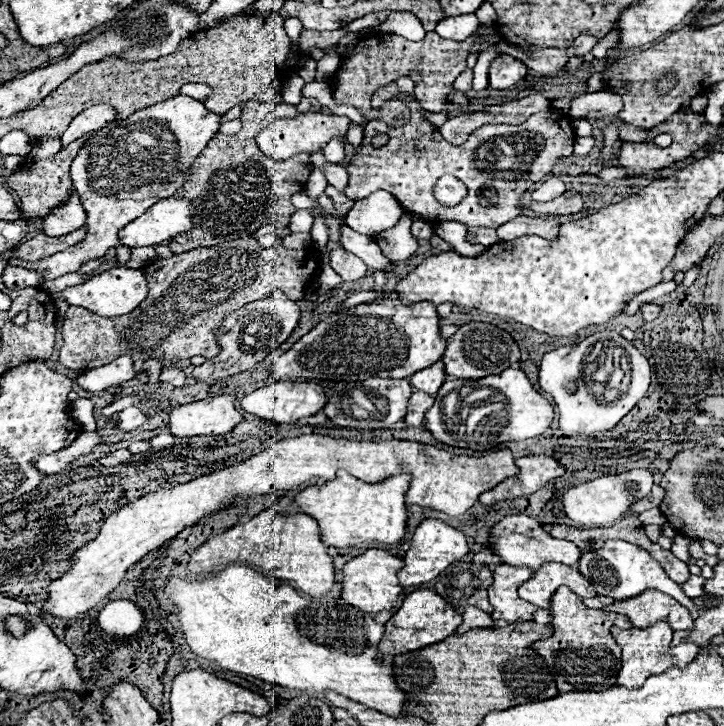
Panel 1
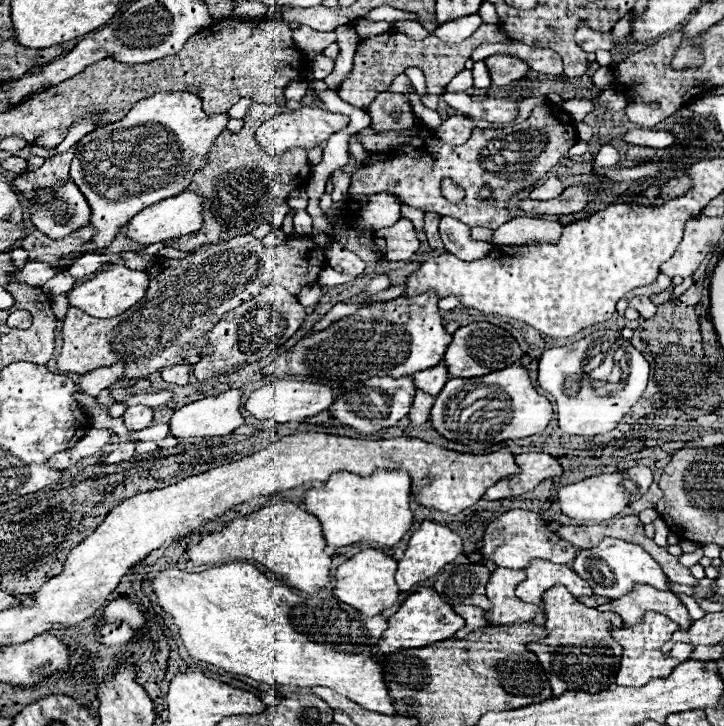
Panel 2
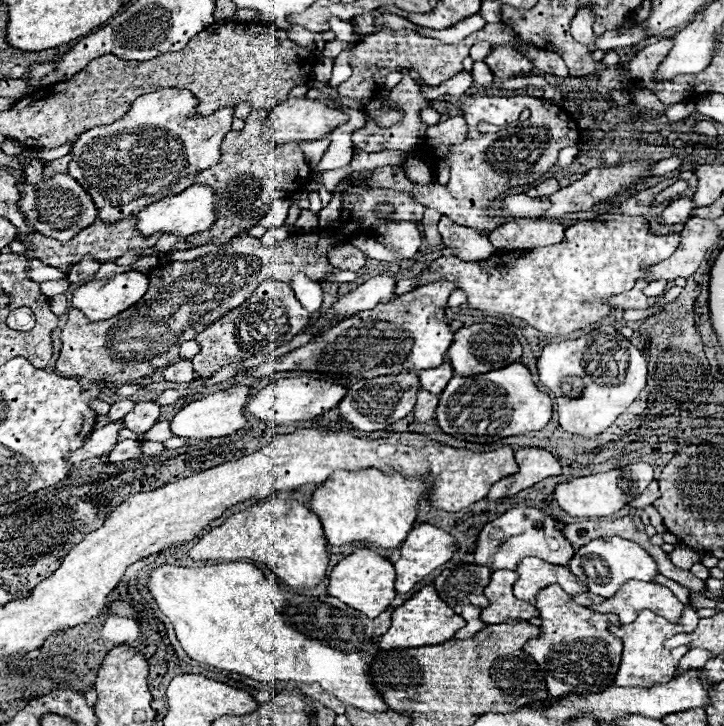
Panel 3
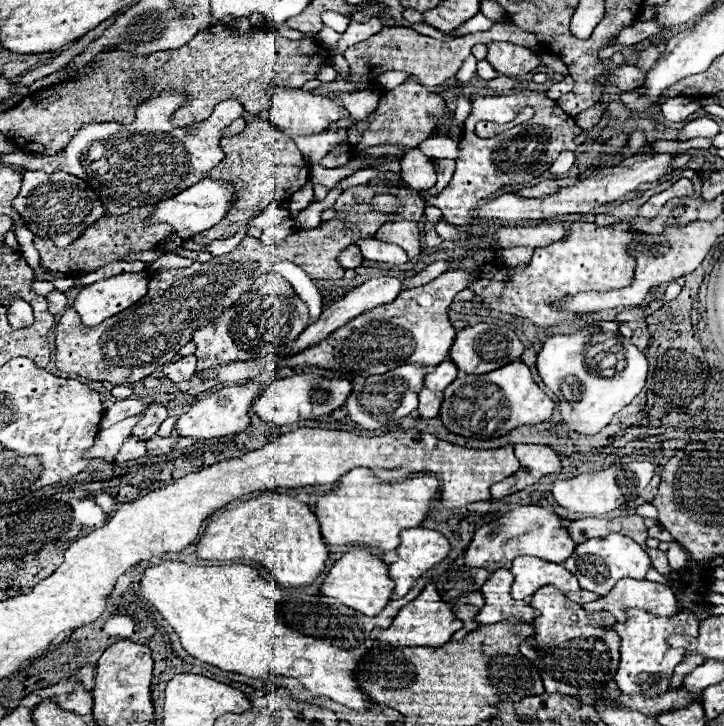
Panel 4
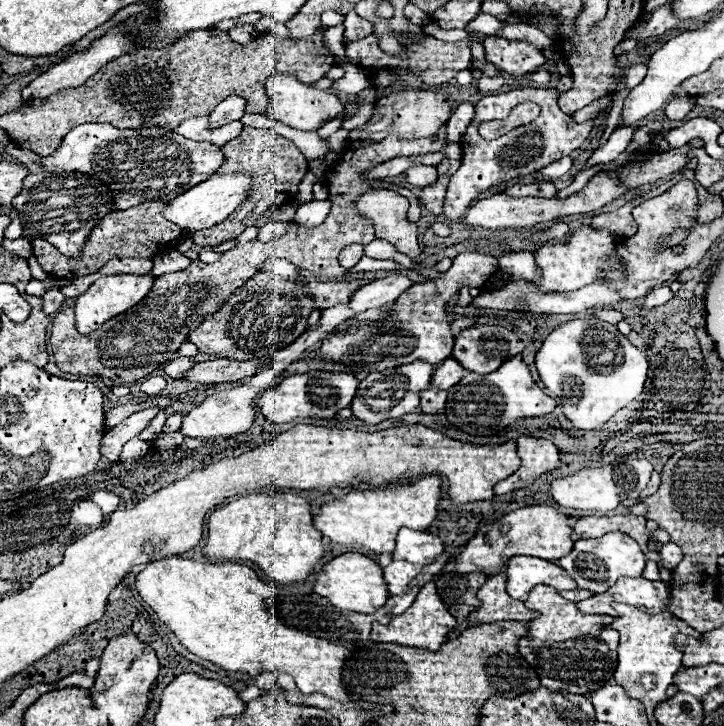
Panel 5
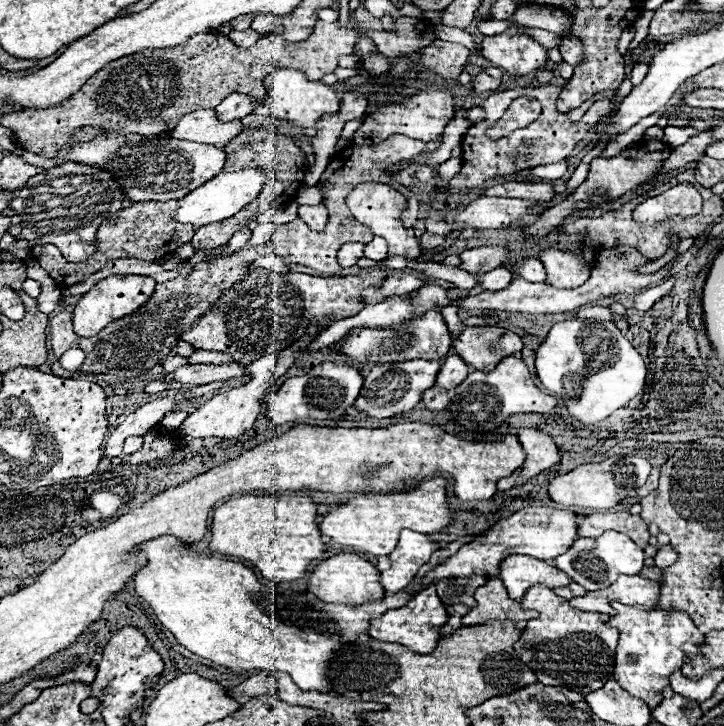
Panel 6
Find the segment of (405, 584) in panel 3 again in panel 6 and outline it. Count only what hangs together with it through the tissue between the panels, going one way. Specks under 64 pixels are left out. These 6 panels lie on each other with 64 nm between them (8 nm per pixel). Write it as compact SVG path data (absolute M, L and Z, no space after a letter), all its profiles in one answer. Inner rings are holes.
M404 528L400 532L398 544L394 552L388 556L392 566L382 572L380 582L386 592L394 594L406 588L416 576L418 568L430 560L430 556L438 550L438 542L432 542L430 536Z

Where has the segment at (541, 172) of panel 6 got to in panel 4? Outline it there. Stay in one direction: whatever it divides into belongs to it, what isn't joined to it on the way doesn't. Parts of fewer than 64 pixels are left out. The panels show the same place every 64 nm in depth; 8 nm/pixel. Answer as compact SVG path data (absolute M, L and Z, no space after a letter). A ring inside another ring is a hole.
M564 150L558 158L556 158L556 162L552 164L552 168L550 168L550 172L552 174L564 174L564 172L568 172L570 170L570 166L574 164L574 152L570 152L570 150Z

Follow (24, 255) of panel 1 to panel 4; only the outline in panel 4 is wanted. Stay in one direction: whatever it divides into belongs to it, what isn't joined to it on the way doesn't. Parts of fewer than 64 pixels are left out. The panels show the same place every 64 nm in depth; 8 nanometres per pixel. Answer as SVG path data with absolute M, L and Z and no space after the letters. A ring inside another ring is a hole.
M144 206L144 208L130 210L128 214L122 214L122 216L102 216L98 222L88 226L80 234L80 238L76 242L72 242L68 248L62 248L62 250L54 244L54 240L36 236L34 238L34 246L36 246L38 254L40 254L40 264L44 268L50 268L50 270L64 272L66 276L74 276L76 270L82 270L82 268L88 270L88 272L98 270L98 268L106 266L108 262L120 260L128 252L152 250L152 248L156 248L162 242L162 238L170 236L174 230L168 224L146 226L146 220L148 220L150 212L152 212L152 206Z

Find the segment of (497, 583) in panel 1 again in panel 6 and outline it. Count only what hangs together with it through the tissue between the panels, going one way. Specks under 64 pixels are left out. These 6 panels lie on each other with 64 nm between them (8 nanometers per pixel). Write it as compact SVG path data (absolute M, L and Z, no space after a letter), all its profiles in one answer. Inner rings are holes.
M490 578L484 586L480 586L480 590L476 590L474 598L478 606L462 618L462 626L476 626L488 620L512 620L522 624L538 616L536 610L524 610L520 600L508 598L500 578Z

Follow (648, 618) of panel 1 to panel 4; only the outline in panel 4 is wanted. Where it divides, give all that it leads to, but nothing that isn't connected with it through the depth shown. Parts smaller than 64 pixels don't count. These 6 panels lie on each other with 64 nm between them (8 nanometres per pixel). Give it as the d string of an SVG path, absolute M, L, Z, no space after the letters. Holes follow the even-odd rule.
M622 578L612 592L600 600L582 605L587 612L612 612L618 622L626 622L628 608L644 608L660 616L676 616L680 612L674 592L658 582Z

